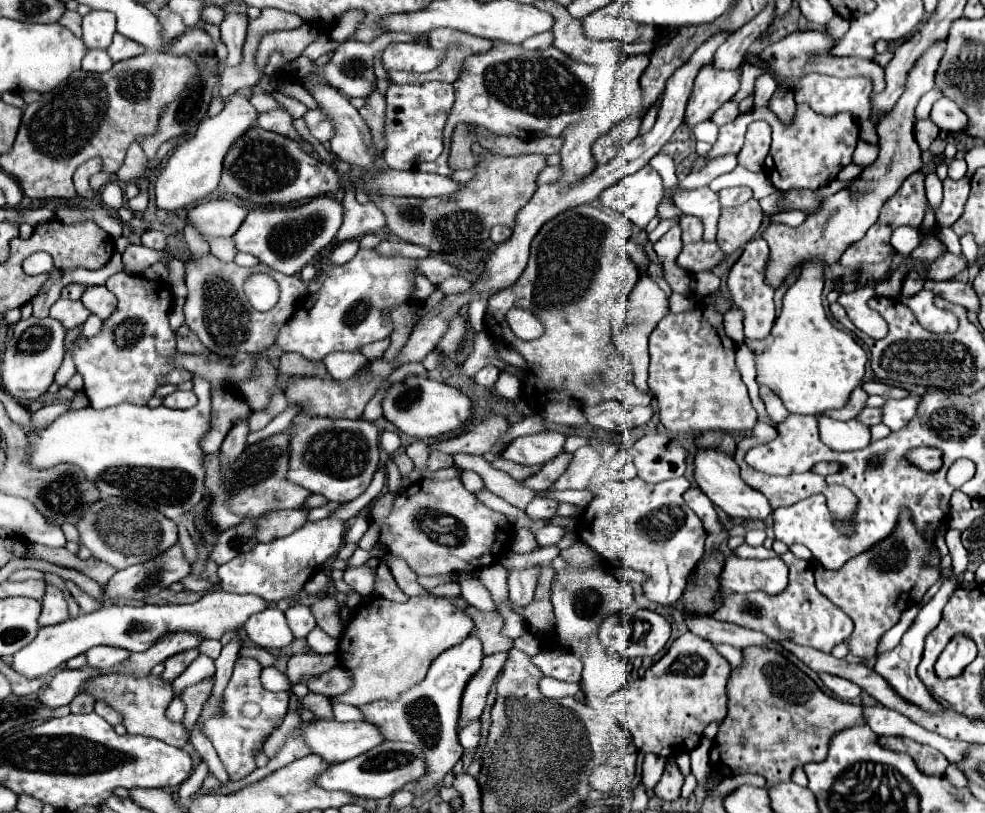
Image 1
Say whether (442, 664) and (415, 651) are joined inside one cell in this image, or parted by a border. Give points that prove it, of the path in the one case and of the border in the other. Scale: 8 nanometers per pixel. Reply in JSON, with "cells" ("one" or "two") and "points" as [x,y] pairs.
{"cells":"two","points":[[404,690],[410,689],[416,682],[422,681],[425,678],[430,662],[437,655],[446,651],[449,647],[458,645],[469,635]]}

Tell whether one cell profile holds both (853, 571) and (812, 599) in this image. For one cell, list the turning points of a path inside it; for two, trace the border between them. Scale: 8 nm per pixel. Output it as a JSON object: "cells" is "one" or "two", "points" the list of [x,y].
{"cells":"two","points":[[814,568],[816,588],[825,597],[828,597],[832,604],[838,605],[852,619],[852,633],[844,642]]}

